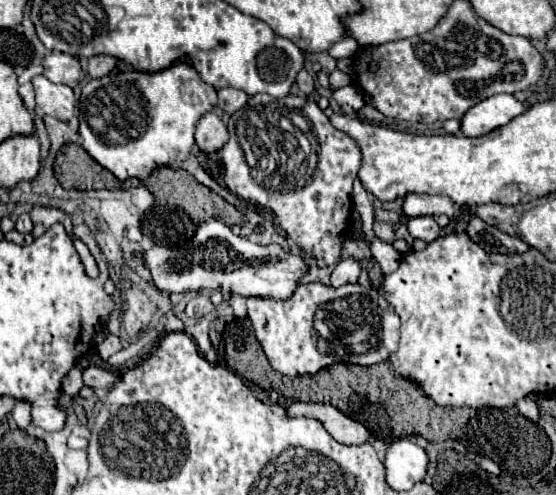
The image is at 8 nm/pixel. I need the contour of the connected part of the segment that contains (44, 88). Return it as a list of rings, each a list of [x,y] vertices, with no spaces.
[[[44,75],[32,79],[36,91],[36,103],[46,113],[60,121],[68,121],[74,115],[74,93],[68,85],[56,85]]]

